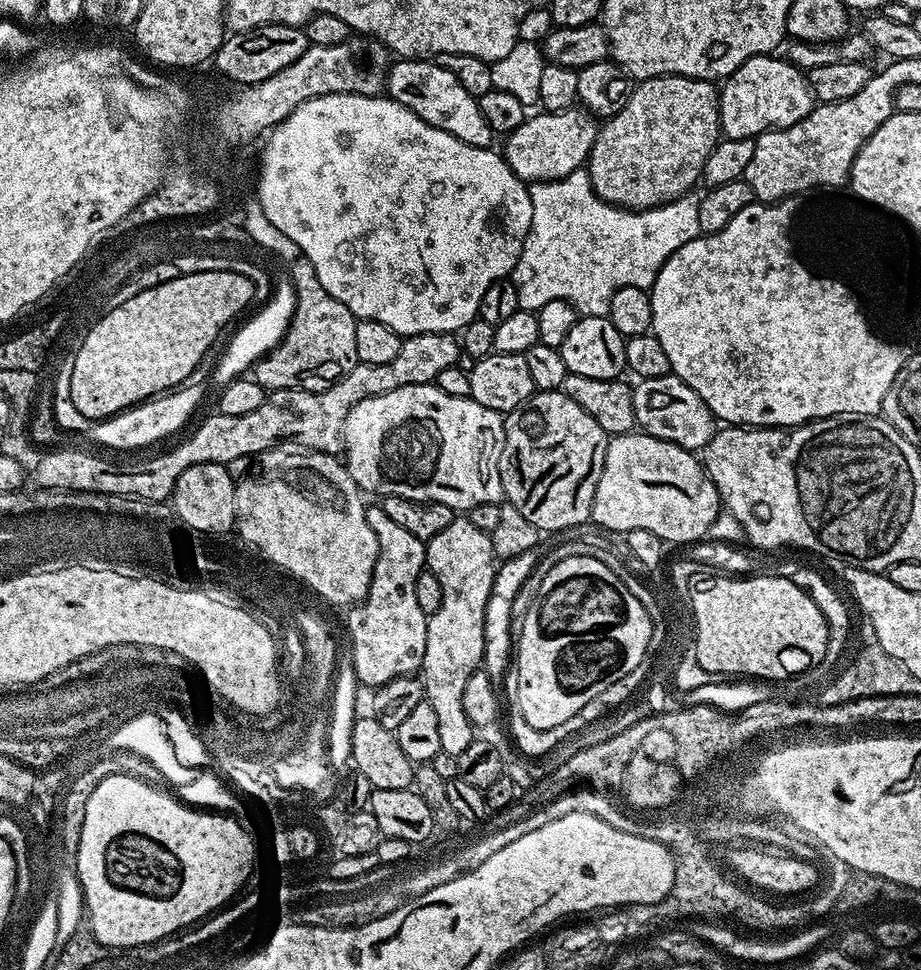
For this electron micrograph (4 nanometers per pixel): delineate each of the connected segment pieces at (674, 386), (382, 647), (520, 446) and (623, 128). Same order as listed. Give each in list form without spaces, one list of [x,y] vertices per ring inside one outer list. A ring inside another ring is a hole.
[[[669,374],[662,378],[640,380],[632,389],[632,397],[636,423],[643,431],[659,440],[676,444],[690,453],[703,450],[712,435],[718,431],[718,421],[706,402],[702,402],[702,398],[698,398],[698,394],[677,376]]]
[[[382,506],[369,507],[366,522],[370,522],[374,538],[378,538],[378,558],[368,593],[348,616],[348,636],[352,639],[350,649],[356,677],[361,685],[369,684],[369,689],[375,690],[399,676],[411,676],[421,671],[429,617],[422,606],[418,606],[414,588],[418,576],[426,571],[426,544],[402,526],[397,526]]]
[[[536,392],[525,404],[504,416],[504,453],[500,459],[500,473],[504,500],[513,504],[541,533],[563,533],[591,517],[594,490],[602,474],[609,437],[565,392]]]
[[[655,76],[649,80],[641,80],[635,85],[637,88],[628,96],[628,101],[621,103],[617,107],[614,114],[607,117],[608,120],[603,121],[602,127],[597,131],[596,141],[588,155],[586,171],[592,189],[598,194],[598,198],[602,198],[608,204],[614,204],[617,208],[626,208],[629,210],[639,210],[642,208],[657,208],[663,204],[668,204],[671,200],[677,200],[679,196],[689,195],[693,191],[692,188],[697,183],[701,183],[704,167],[706,166],[706,158],[710,158],[710,150],[714,150],[714,146],[722,139],[720,130],[720,93],[717,85],[710,80],[699,80],[698,78],[690,78],[689,76]]]

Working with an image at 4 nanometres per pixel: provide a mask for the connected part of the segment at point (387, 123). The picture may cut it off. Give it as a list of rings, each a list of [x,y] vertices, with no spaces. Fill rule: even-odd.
[[[326,94],[318,98],[310,98],[306,102],[302,102],[302,106],[298,106],[292,111],[281,124],[271,129],[271,131],[267,133],[263,143],[264,142],[264,153],[258,156],[258,162],[264,169],[264,172],[258,178],[257,184],[260,185],[257,186],[257,193],[255,192],[255,195],[260,201],[262,210],[266,210],[266,218],[270,218],[270,222],[274,222],[274,226],[278,226],[278,230],[282,230],[282,234],[286,234],[286,238],[290,238],[290,242],[294,242],[297,253],[299,253],[303,259],[308,260],[310,266],[314,266],[314,274],[318,274],[318,282],[322,282],[322,286],[326,286],[326,294],[338,298],[338,302],[342,302],[342,306],[346,306],[346,310],[350,310],[357,320],[382,322],[382,326],[390,326],[390,330],[394,330],[402,338],[405,336],[417,336],[423,332],[459,333],[470,321],[477,319],[480,311],[480,303],[486,294],[486,290],[490,290],[490,286],[494,281],[505,279],[505,277],[511,273],[513,266],[515,266],[518,262],[518,258],[522,254],[522,246],[526,242],[526,234],[530,230],[530,218],[532,217],[528,184],[520,180],[518,174],[514,174],[514,170],[510,170],[510,166],[504,161],[503,155],[501,155],[499,151],[493,150],[492,148],[475,148],[474,146],[470,146],[466,142],[454,138],[449,132],[443,132],[434,126],[430,126],[426,122],[422,122],[422,118],[418,118],[418,114],[414,114],[410,110],[406,110],[406,106],[402,106],[398,102],[388,99],[387,95],[363,96],[362,94]]]

